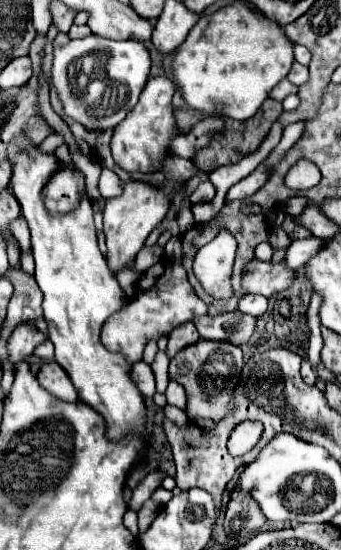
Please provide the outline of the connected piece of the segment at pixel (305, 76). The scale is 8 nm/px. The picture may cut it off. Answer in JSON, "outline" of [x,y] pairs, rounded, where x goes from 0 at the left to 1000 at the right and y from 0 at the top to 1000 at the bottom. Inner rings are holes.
{"outline":[[[865,115],[865,118],[853,122],[842,144],[848,144],[859,155],[871,155],[871,158],[877,158],[877,155],[894,155],[894,151],[906,147],[906,125],[900,125],[894,118],[883,118],[883,115]]]}

